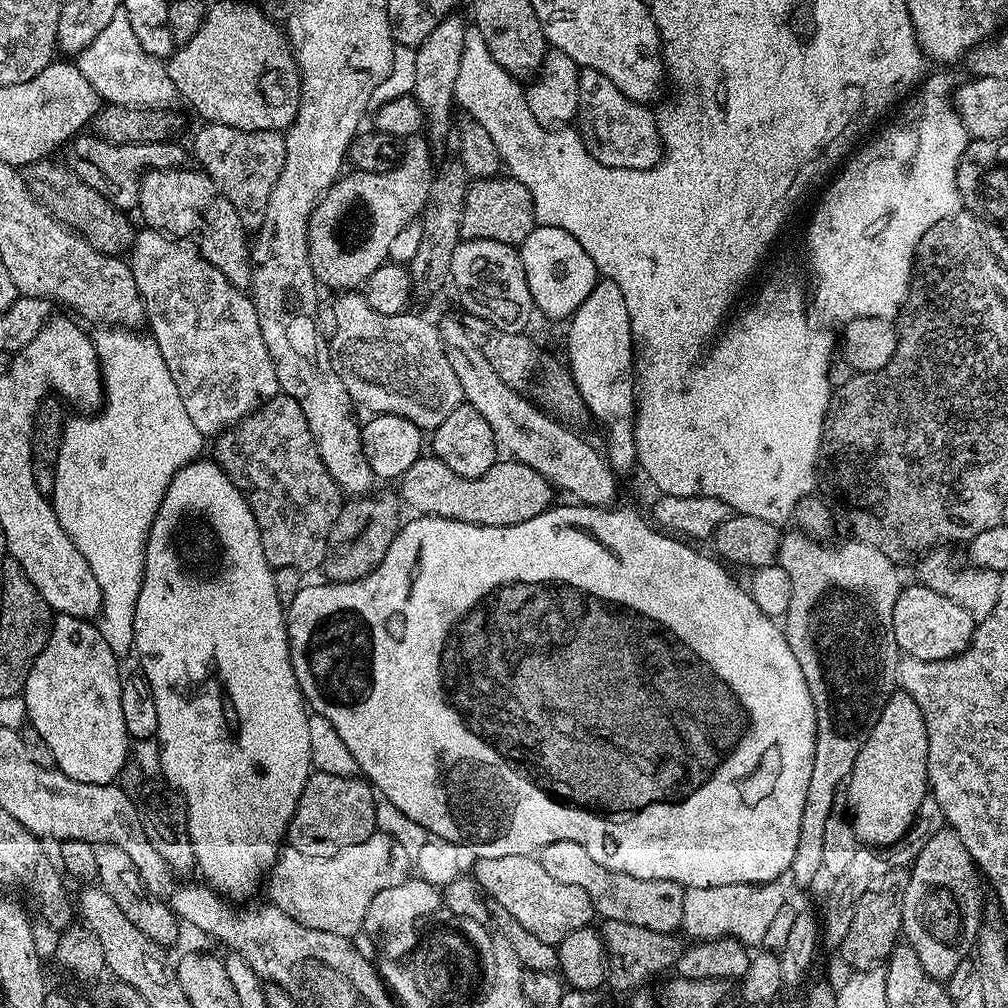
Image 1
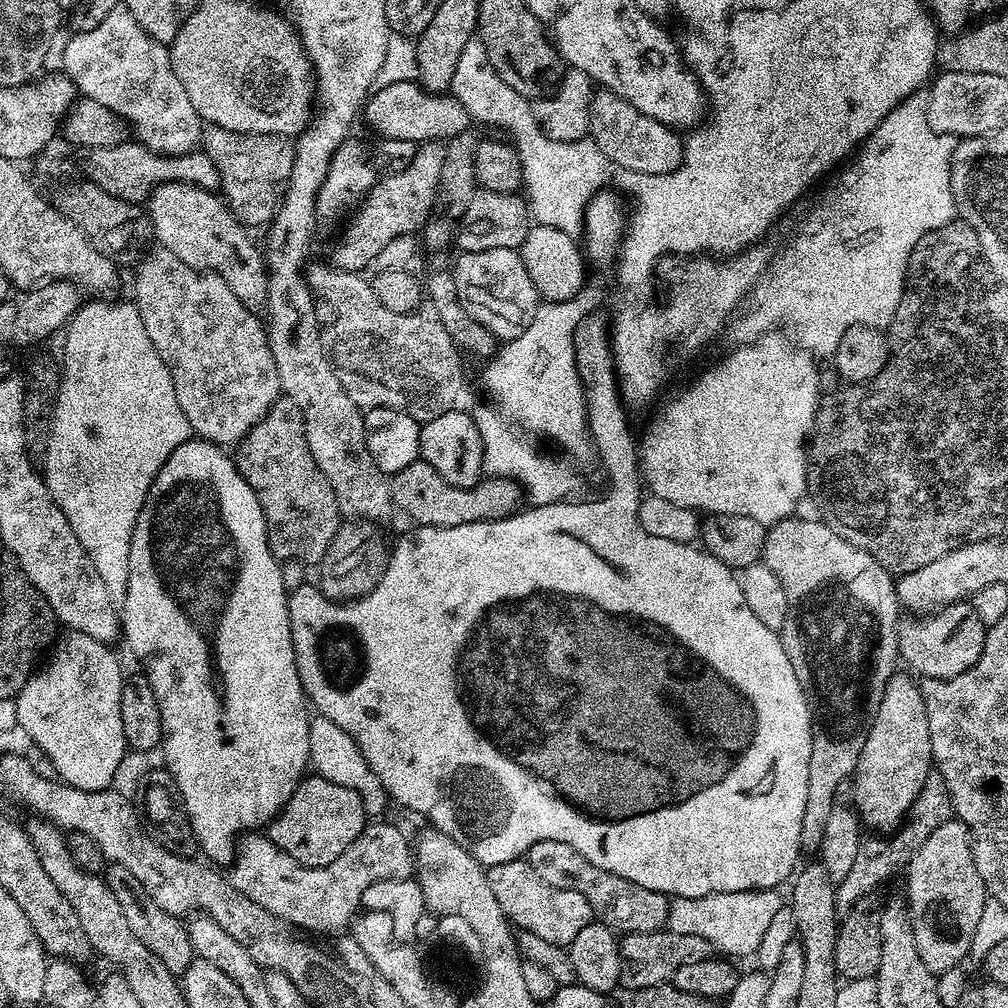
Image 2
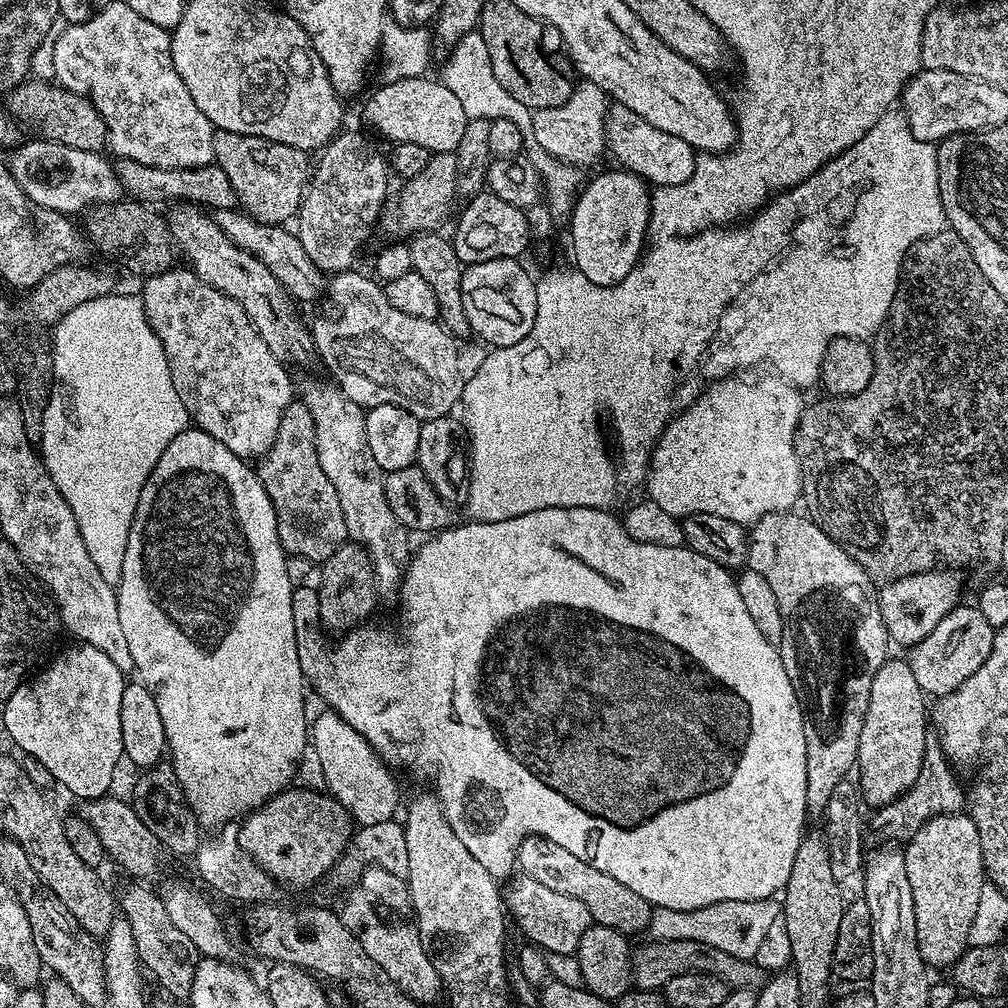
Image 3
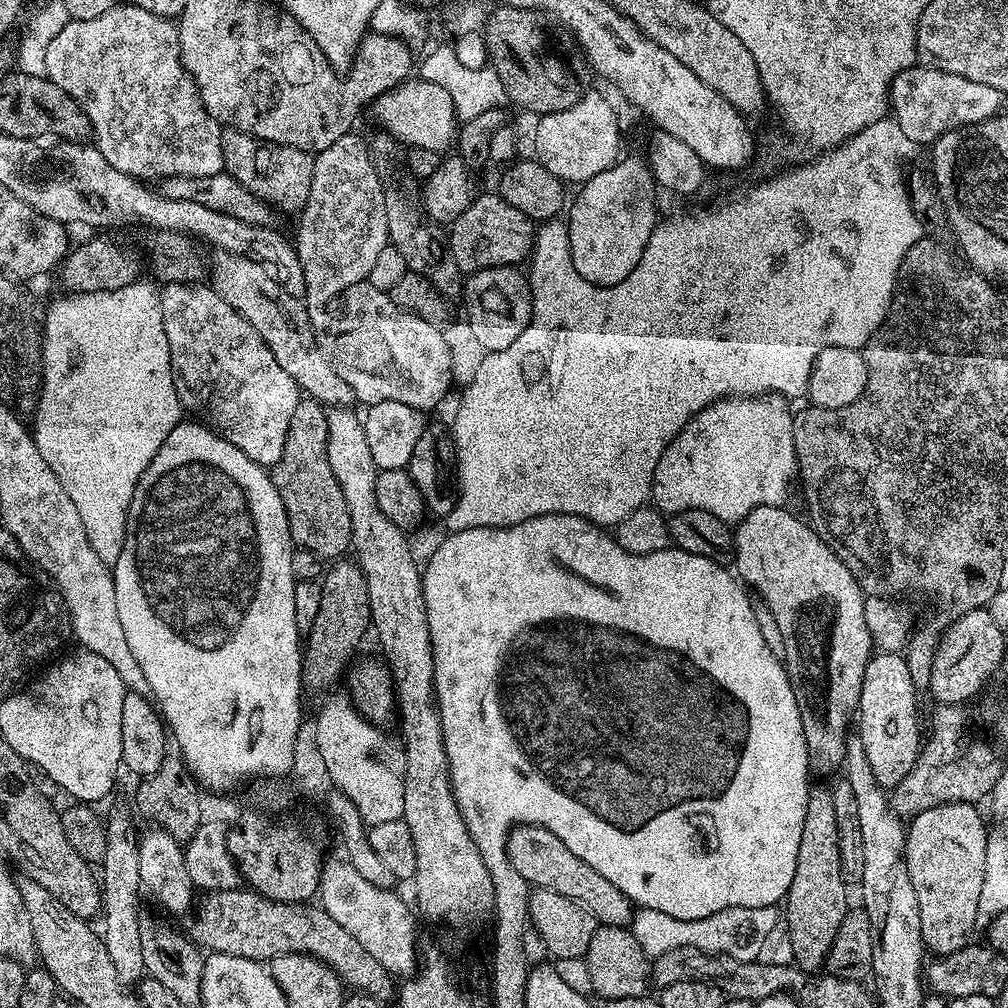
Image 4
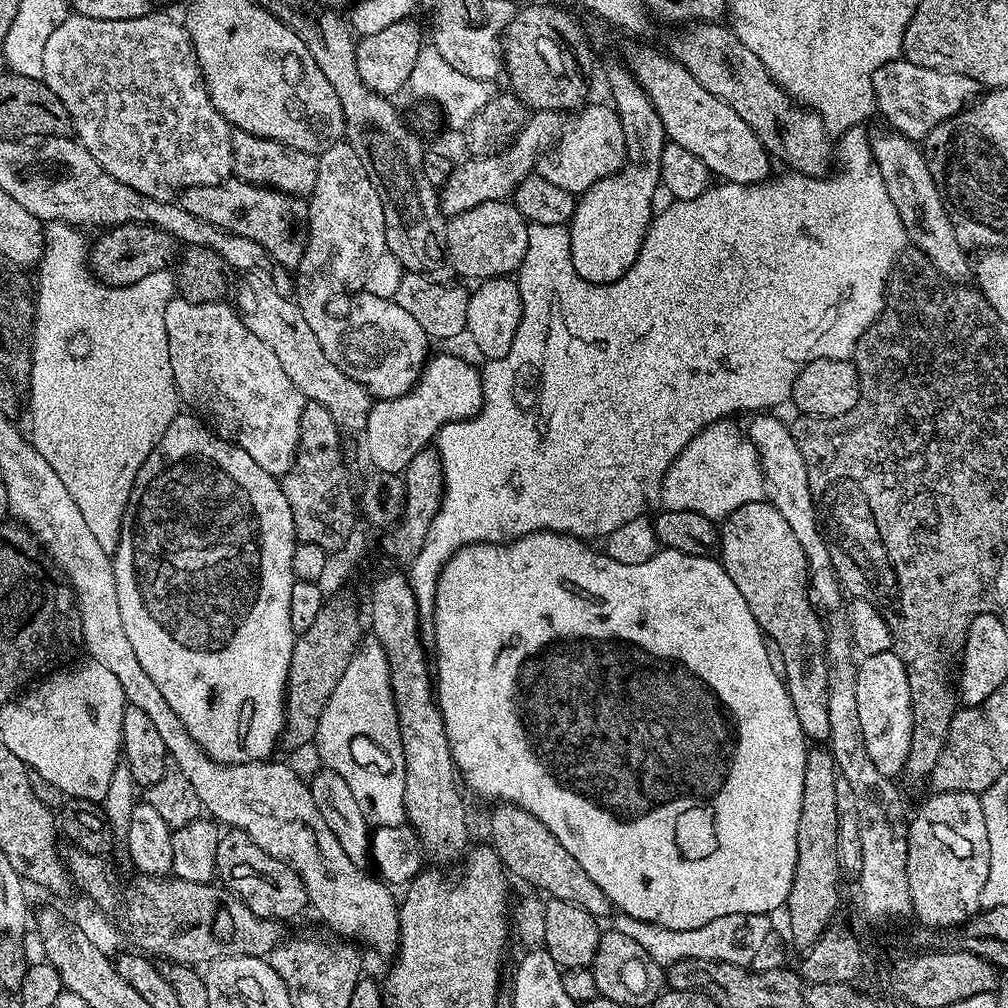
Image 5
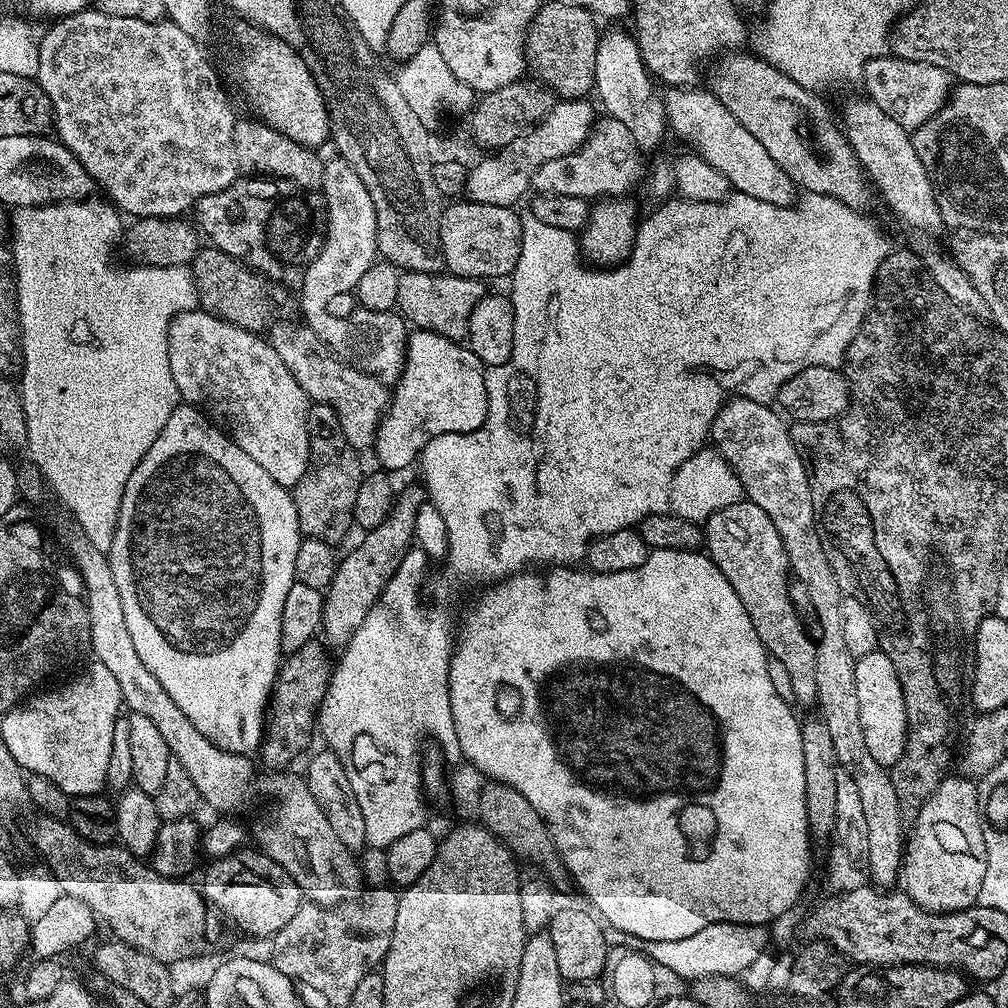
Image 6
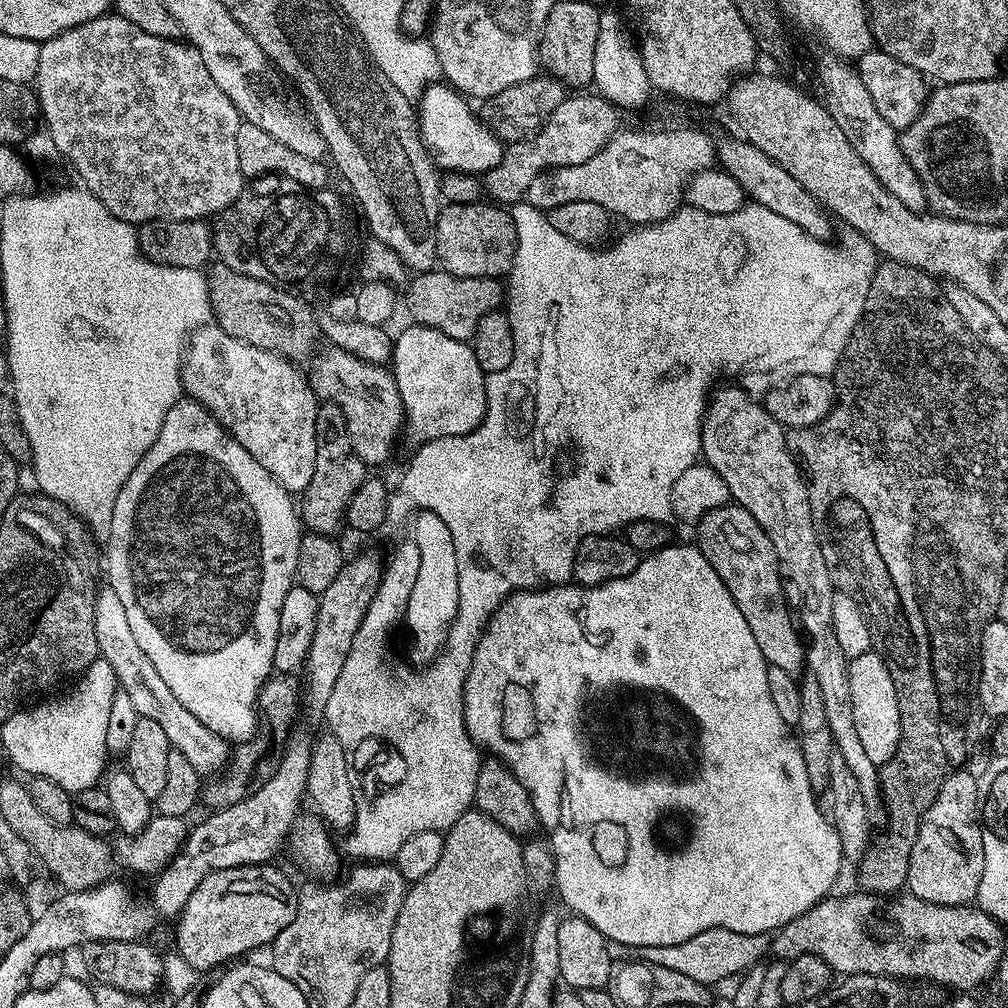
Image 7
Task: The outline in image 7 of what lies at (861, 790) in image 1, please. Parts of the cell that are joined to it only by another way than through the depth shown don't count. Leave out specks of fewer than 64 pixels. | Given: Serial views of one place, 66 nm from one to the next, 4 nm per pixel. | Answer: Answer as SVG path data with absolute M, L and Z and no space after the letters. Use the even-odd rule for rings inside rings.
M875 650L851 657L848 661L848 673L850 674L850 702L854 705L854 727L858 729L858 738L862 741L862 747L866 749L870 762L883 766L886 762L890 762L890 758L894 758L900 745L898 690L894 690L894 678L890 678L890 670L886 662Z

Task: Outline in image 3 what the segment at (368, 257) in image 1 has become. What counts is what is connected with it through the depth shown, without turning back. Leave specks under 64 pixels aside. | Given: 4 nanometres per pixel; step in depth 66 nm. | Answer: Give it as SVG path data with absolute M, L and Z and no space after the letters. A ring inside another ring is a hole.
M455 152L429 155L426 166L418 174L414 174L414 178L403 181L399 186L400 193L396 197L393 195L383 206L379 227L384 227L392 238L411 238L422 232L439 229L439 224L447 218L452 203L458 200Z

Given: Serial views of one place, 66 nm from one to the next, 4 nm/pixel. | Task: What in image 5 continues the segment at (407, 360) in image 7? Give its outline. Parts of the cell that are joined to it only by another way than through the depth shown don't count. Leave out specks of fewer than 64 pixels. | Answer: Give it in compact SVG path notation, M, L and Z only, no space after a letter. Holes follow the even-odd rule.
M436 353L425 364L420 380L407 394L375 401L364 431L366 452L372 468L399 475L418 450L427 447L448 423L476 416L484 404L481 371L452 354Z

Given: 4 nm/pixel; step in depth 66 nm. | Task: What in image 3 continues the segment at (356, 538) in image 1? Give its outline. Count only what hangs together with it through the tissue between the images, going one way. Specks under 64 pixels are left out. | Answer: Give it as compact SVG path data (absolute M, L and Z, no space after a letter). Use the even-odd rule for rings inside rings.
M345 542L318 568L318 595L320 598L320 623L329 633L343 634L357 626L376 608L378 593L374 582L372 563L359 544Z

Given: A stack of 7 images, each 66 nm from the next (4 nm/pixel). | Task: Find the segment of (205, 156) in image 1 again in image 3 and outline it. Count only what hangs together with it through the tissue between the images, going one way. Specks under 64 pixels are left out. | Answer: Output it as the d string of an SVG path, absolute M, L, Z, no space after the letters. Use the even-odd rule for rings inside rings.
M217 131L214 138L214 163L226 170L226 178L230 178L230 186L234 186L237 205L258 223L287 225L297 215L304 200L305 191L310 181L309 153L298 150L294 146L286 146L278 142L270 142L261 136L247 136L241 132Z

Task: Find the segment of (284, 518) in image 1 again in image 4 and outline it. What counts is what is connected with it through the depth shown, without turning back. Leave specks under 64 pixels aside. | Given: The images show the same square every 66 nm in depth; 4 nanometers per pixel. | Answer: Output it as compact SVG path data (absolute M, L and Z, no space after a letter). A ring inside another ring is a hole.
M311 398L301 399L294 410L294 418L290 418L282 458L271 465L270 475L286 510L288 533L293 545L316 553L321 561L332 562L351 549L352 531L350 510L346 510L342 486L338 486L338 478L334 478L334 470L330 470L330 458L326 458L327 437L325 405Z

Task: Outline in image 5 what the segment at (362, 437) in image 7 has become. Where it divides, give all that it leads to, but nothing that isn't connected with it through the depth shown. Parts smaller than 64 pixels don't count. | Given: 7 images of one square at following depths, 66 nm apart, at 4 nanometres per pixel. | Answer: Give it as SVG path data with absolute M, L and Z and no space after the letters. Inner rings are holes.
M248 274L243 279L244 281L234 288L234 307L240 313L240 319L244 321L245 326L254 334L258 334L258 338L262 338L262 342L266 342L270 350L274 350L282 370L286 370L290 382L298 386L305 401L313 400L318 402L318 406L326 406L334 422L345 433L363 433L374 397L361 384L354 382L354 378L342 374L342 370L326 358L318 338L313 330L310 330L309 323L302 316L302 310L295 299L280 294L273 281L268 278L263 280L260 274Z

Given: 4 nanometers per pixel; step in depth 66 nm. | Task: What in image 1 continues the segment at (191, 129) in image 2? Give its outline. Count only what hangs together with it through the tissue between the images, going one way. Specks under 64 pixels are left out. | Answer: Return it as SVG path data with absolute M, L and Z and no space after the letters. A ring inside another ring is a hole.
M123 11L114 14L114 18L110 18L110 23L102 29L102 34L98 34L98 38L94 38L94 42L90 42L90 46L86 46L78 53L78 65L82 74L86 76L86 81L90 82L101 101L131 108L163 109L175 105L172 104L174 102L177 103L178 93L174 82L170 82L167 67L162 66L162 61L158 58L154 58L150 54L146 54L146 50L142 50L138 38L134 34L134 29L130 27L130 18Z

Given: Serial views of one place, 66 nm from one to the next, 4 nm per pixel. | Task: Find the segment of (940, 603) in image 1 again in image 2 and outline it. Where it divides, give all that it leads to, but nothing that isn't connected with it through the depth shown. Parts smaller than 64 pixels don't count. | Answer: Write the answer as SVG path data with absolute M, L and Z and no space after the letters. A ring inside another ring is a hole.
M971 603L947 604L923 618L908 618L899 625L896 638L898 656L903 663L905 660L913 668L911 671L917 677L949 680L970 670L970 666L978 662L982 654L985 631L984 623L978 618Z

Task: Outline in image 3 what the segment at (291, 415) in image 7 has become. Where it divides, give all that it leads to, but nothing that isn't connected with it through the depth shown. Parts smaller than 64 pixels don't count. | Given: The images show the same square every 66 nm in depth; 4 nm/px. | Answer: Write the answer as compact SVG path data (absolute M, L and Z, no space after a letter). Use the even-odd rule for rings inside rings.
M173 266L162 274L147 277L142 291L146 318L154 334L158 334L162 350L166 350L174 390L178 390L178 398L182 398L182 406L186 406L195 427L210 434L210 438L218 438L218 442L222 442L226 450L234 450L234 454L245 458L262 457L270 450L284 411L294 399L292 380L284 369L287 367L270 354L270 346L262 342L246 310L242 310L234 298L214 290L214 286L202 282L195 272L184 268Z

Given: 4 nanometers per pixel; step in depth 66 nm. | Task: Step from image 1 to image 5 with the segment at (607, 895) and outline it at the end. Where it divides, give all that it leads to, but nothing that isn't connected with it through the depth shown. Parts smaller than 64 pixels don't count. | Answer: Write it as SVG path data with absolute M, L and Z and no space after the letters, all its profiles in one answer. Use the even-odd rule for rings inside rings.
M503 802L497 803L493 808L496 809L488 820L488 832L492 835L490 843L492 849L499 854L505 869L515 879L517 876L518 879L541 888L545 893L540 892L545 897L582 906L582 910L586 910L594 917L613 915L612 903L608 901L606 894L602 894L594 878L590 878L590 874L586 874L586 870L578 866L574 854L570 854L570 850L566 850L566 846L562 846L562 842L558 842L558 838L550 834L548 827L538 822L534 814L530 814L530 810L522 810L517 804Z

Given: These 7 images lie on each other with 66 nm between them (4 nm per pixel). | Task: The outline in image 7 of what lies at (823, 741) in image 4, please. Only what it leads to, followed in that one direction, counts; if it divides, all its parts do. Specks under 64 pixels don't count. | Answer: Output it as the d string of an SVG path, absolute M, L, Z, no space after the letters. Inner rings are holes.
M735 502L710 510L699 520L698 528L700 552L706 562L714 566L718 578L722 578L726 590L730 590L734 602L738 602L742 618L750 622L750 631L758 641L758 650L762 650L769 664L786 670L795 678L799 677L806 668L806 644L798 631L797 621L796 624L792 621L792 612L784 597L786 584L782 579L780 561L776 559L776 551L766 530L758 526L750 510Z

